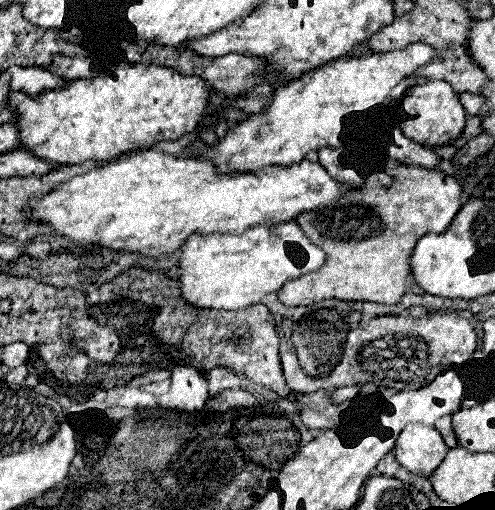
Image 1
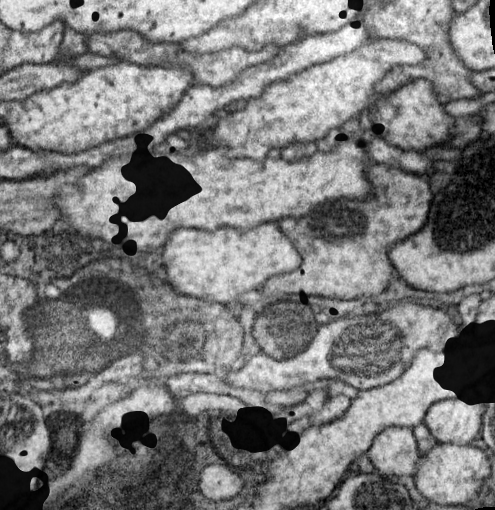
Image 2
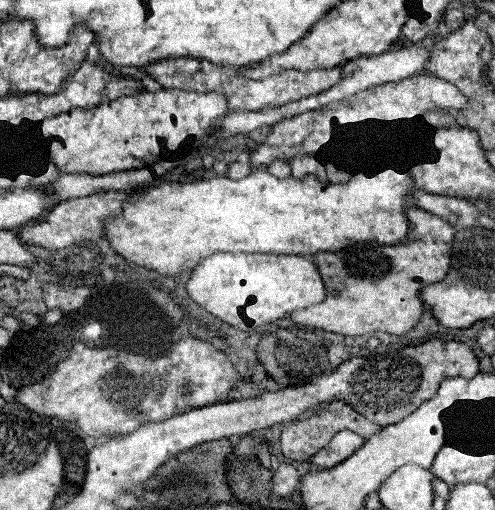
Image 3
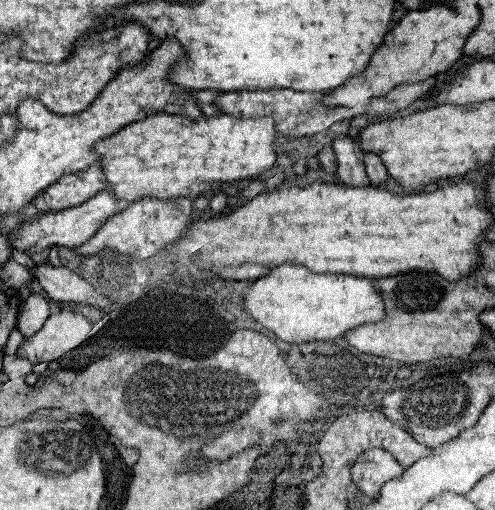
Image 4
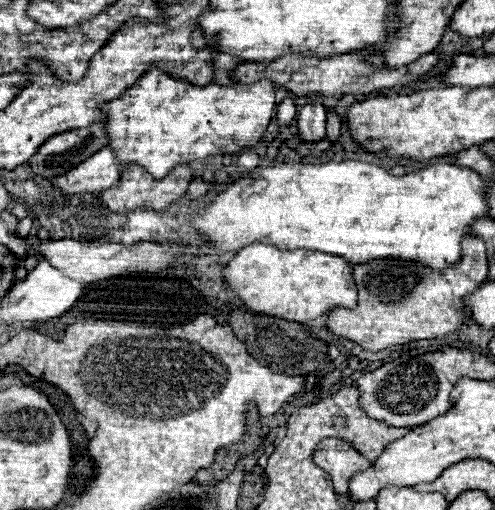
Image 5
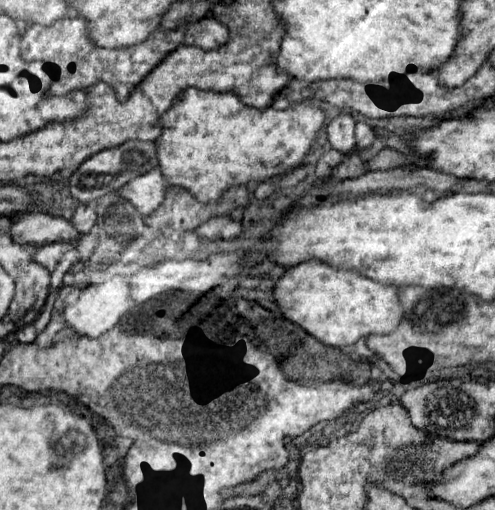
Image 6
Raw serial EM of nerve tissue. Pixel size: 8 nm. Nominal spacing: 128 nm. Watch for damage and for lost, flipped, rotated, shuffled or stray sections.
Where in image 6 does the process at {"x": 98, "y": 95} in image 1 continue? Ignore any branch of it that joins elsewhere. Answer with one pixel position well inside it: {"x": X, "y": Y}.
{"x": 210, "y": 141}

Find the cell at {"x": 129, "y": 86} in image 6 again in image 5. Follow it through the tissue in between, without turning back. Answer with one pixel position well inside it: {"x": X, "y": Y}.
{"x": 9, "y": 35}

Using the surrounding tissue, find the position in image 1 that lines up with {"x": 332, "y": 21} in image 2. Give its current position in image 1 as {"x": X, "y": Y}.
{"x": 369, "y": 23}

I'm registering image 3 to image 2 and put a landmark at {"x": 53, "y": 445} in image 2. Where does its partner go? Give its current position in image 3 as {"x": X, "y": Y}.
{"x": 61, "y": 472}

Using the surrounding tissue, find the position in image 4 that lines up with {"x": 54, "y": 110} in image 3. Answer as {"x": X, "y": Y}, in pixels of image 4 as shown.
{"x": 88, "y": 133}

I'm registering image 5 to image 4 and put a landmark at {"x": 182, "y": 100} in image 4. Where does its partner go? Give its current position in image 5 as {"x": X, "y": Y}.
{"x": 169, "y": 66}

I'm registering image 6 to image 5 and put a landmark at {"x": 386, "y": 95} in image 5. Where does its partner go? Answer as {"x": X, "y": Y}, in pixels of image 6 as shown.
{"x": 420, "y": 123}

